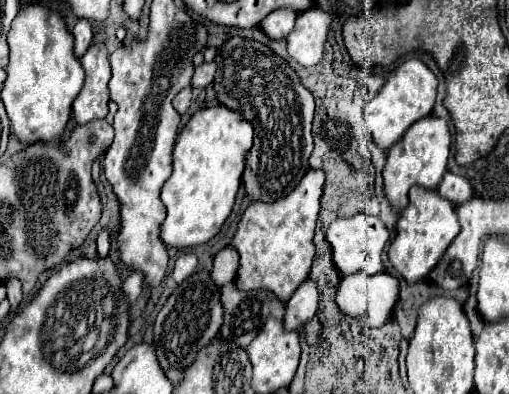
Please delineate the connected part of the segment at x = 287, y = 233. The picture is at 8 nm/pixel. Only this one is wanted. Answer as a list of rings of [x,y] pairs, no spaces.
[[[311,169],[301,183],[285,197],[279,199],[275,203],[253,203],[247,207],[247,211],[243,213],[237,233],[231,241],[231,245],[239,251],[239,271],[235,277],[235,283],[239,289],[249,291],[249,289],[267,289],[271,293],[275,293],[281,301],[289,301],[291,293],[301,285],[301,281],[307,279],[309,269],[311,269],[311,261],[315,257],[315,245],[313,245],[313,233],[315,233],[315,223],[319,217],[319,205],[321,205],[321,197],[323,197],[323,189],[325,189],[325,173],[321,169]]]

